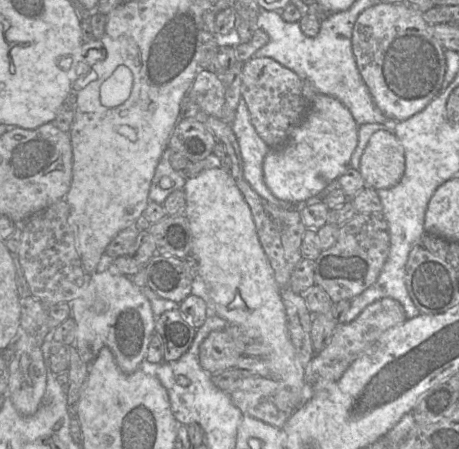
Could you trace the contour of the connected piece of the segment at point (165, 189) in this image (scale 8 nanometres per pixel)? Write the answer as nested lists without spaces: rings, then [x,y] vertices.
[[[166,147],[156,166],[149,190],[149,200],[163,204],[167,196],[175,190],[183,189],[187,177],[182,171],[173,169],[170,156],[173,149]]]

